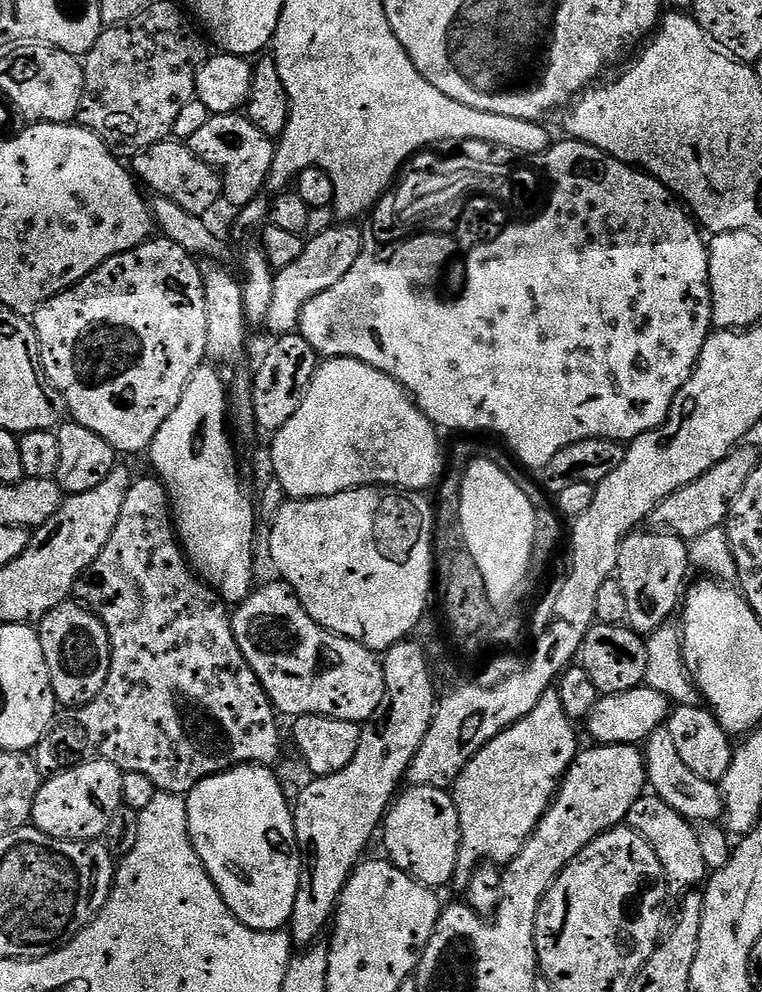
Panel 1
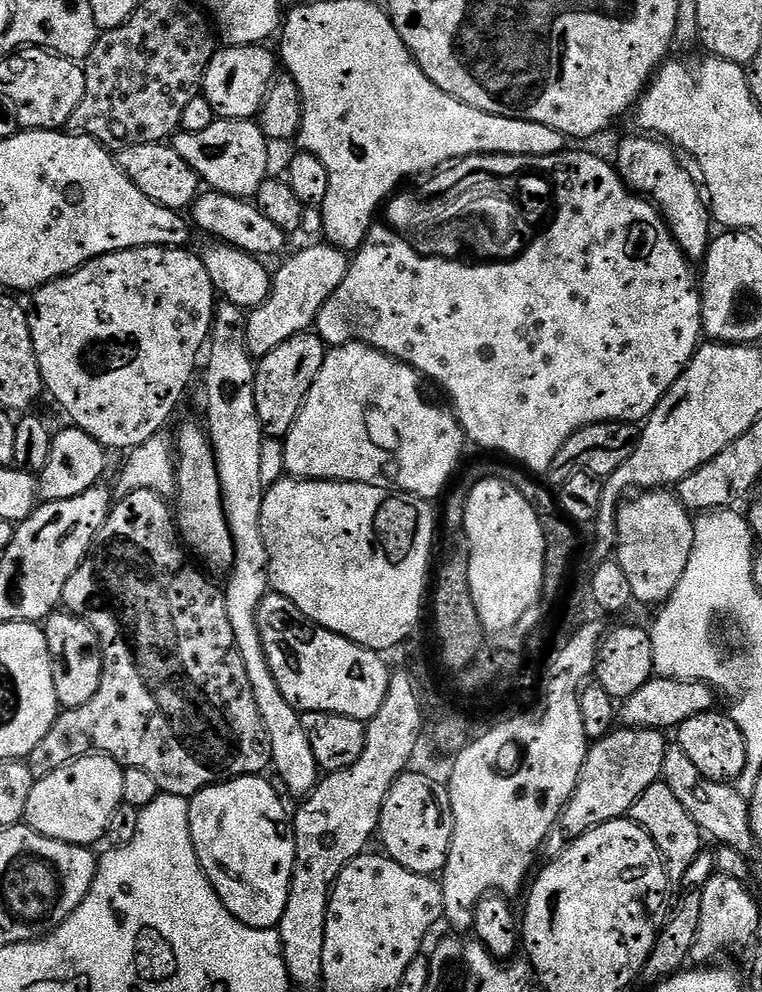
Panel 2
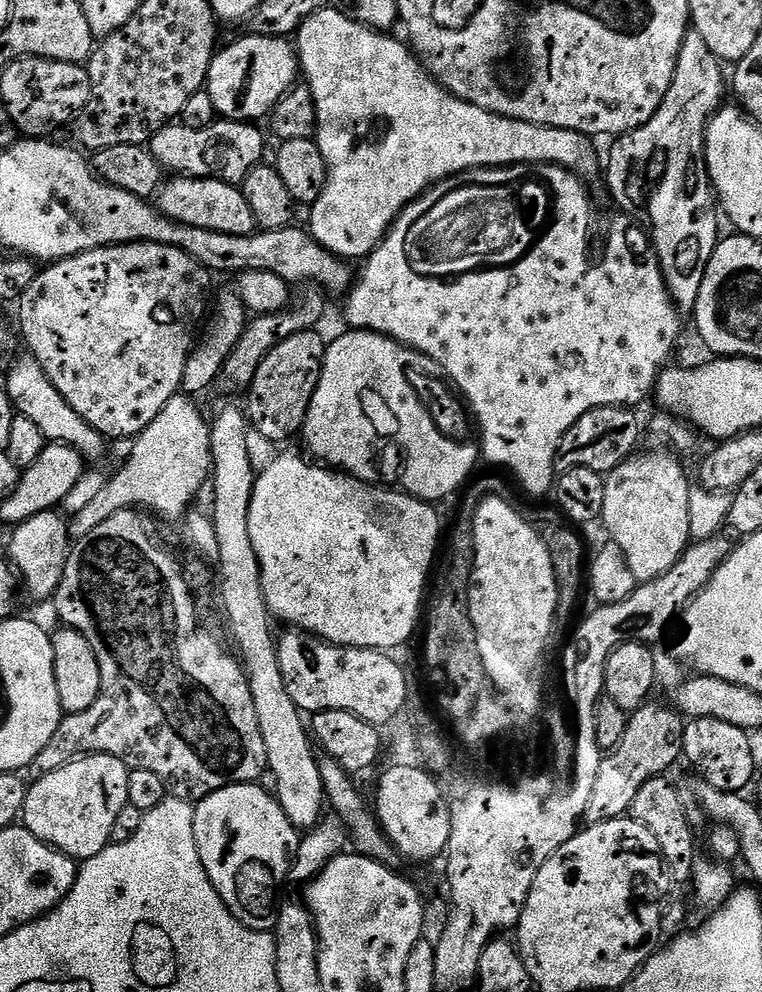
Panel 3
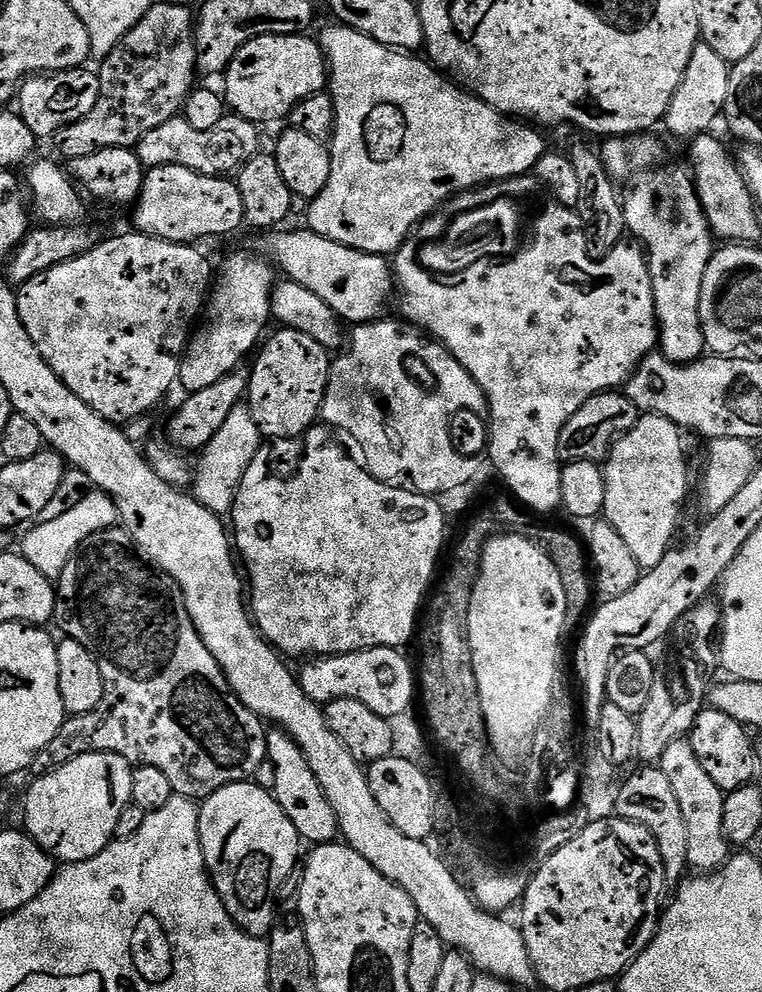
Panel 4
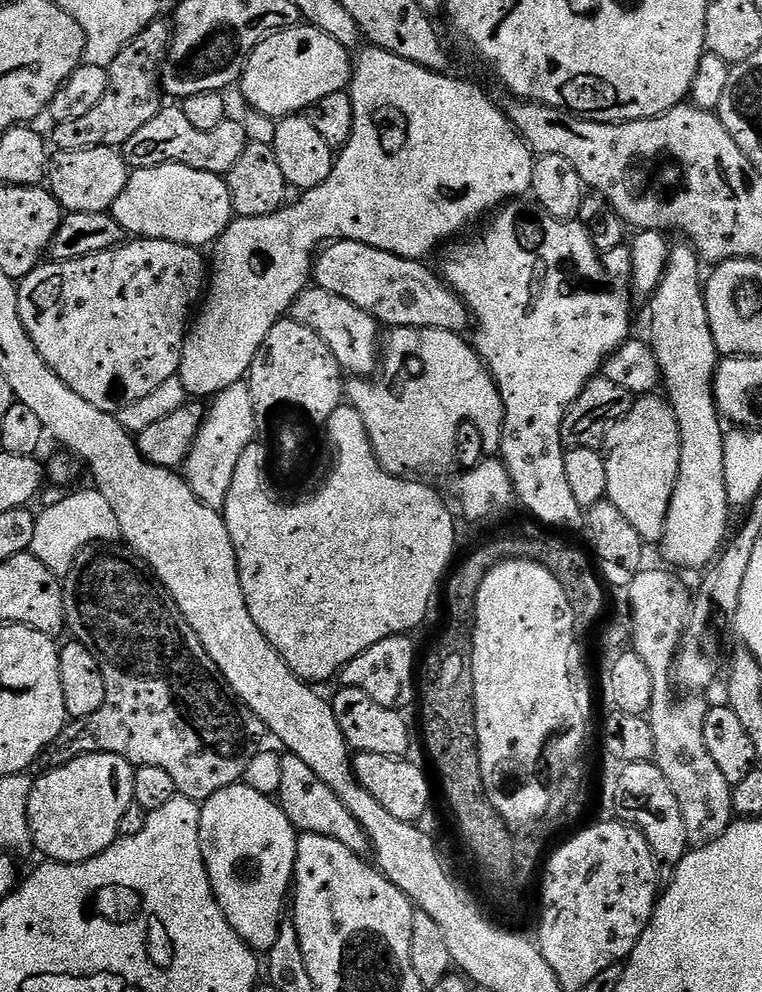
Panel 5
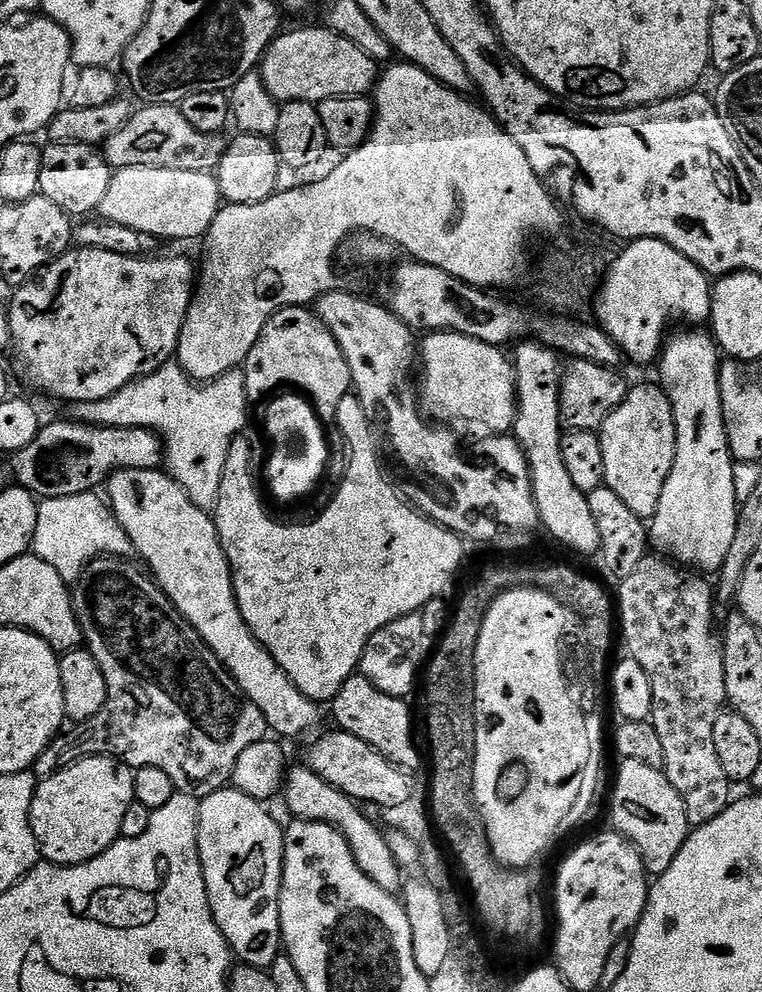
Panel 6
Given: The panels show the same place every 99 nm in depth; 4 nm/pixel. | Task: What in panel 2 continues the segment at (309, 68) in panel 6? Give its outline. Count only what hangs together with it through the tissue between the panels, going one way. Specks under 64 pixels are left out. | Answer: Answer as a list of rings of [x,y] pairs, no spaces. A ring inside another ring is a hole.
[[[241,44],[217,50],[206,66],[202,95],[221,120],[251,120],[264,105],[268,89],[278,75],[278,56],[268,46]]]

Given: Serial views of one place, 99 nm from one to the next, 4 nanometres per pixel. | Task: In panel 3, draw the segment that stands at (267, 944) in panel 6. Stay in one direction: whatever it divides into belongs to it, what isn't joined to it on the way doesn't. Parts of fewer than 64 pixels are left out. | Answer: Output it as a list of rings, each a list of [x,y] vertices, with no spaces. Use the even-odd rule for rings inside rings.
[[[259,783],[231,784],[195,805],[194,814],[194,842],[198,846],[198,858],[222,902],[226,902],[228,909],[247,928],[259,932],[275,929],[278,899],[276,891],[280,883],[288,880],[288,872],[292,869],[292,862],[296,847],[300,845],[301,833],[286,818],[282,806],[276,801],[273,793],[261,788]]]

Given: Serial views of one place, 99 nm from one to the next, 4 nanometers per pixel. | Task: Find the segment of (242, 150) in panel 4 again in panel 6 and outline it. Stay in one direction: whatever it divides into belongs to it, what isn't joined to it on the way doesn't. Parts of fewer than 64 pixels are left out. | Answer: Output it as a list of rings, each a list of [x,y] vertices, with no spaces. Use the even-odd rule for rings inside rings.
[[[148,104],[144,109],[133,111],[130,122],[126,126],[116,128],[103,141],[102,151],[104,157],[113,169],[126,166],[150,166],[151,168],[165,168],[166,170],[190,170],[191,172],[215,173],[216,168],[222,162],[222,154],[226,154],[228,140],[219,132],[203,132],[194,130],[190,122],[181,114],[179,107],[174,104]]]

